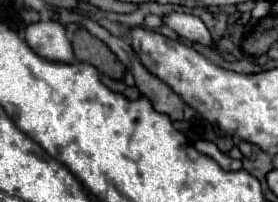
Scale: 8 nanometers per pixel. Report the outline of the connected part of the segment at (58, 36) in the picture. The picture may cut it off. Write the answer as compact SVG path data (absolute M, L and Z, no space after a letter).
M42 19L26 27L26 43L40 57L60 63L74 63L72 45L66 37L66 27L54 19Z

